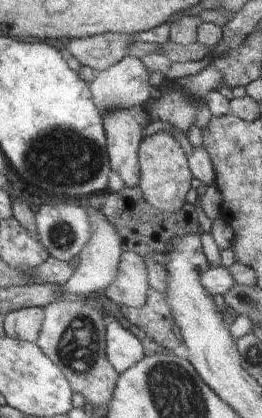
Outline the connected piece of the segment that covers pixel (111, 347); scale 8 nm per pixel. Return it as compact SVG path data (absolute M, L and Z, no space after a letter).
M118 321L109 323L106 329L108 359L119 374L145 358L142 341L134 333L124 329Z

